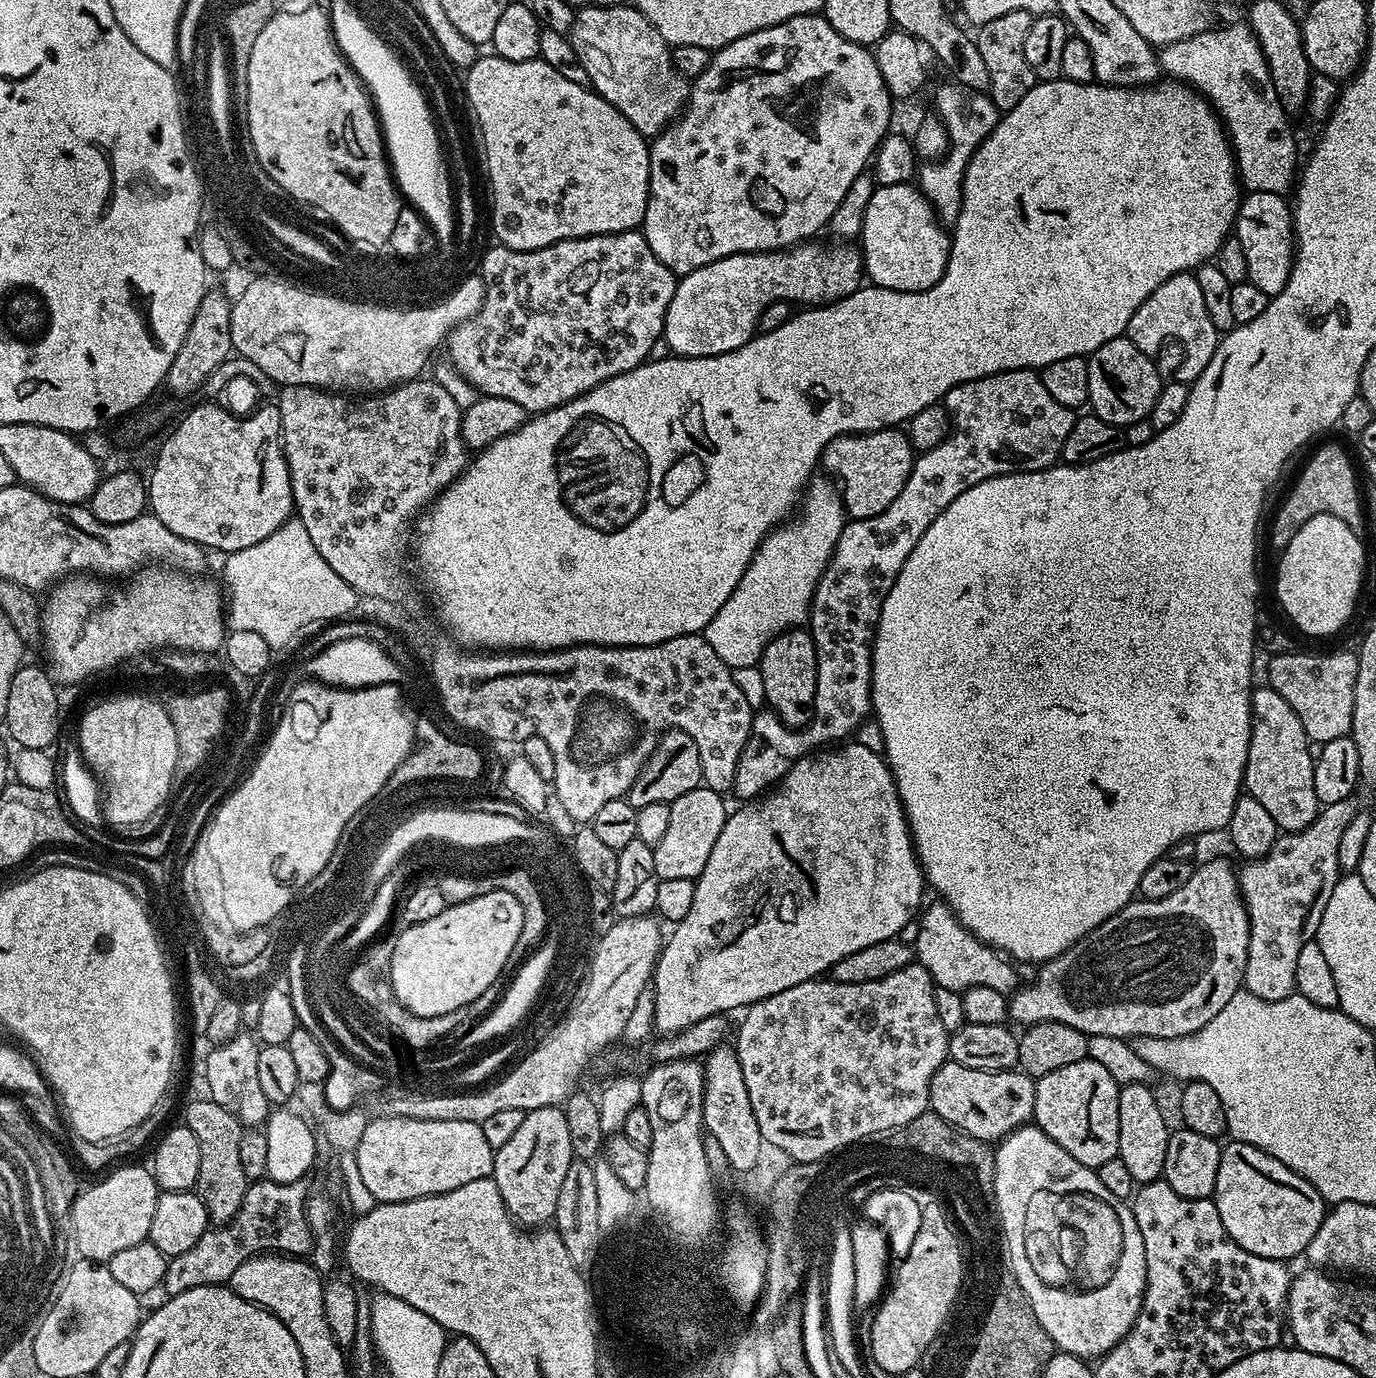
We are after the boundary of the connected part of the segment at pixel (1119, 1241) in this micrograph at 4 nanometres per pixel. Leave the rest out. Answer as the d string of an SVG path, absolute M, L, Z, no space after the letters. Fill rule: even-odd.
M1035 1126L1016 1128L1003 1140L995 1145L996 1173L994 1174L994 1190L1000 1198L1000 1213L1002 1213L1002 1227L1006 1230L1006 1245L1010 1252L1010 1266L1019 1286L1028 1296L1034 1314L1038 1314L1038 1322L1042 1322L1042 1330L1050 1334L1053 1345L1059 1351L1069 1352L1081 1358L1099 1358L1105 1356L1118 1342L1122 1342L1125 1334L1132 1329L1138 1318L1138 1310L1144 1301L1144 1287L1146 1286L1146 1246L1142 1246L1142 1234L1138 1230L1138 1222L1134 1222L1131 1207L1125 1201L1114 1198L1102 1182L1098 1182L1095 1171L1085 1168L1058 1142L1054 1142L1044 1131Z

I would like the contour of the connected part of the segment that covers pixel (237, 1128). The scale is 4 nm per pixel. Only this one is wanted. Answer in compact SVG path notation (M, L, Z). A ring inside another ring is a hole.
M189 1099L184 1108L183 1127L188 1128L194 1138L198 1138L198 1150L202 1150L202 1159L198 1165L198 1178L196 1179L195 1193L202 1198L202 1202L208 1211L208 1219L213 1225L219 1226L228 1224L234 1218L234 1214L240 1212L242 1198L246 1194L250 1181L246 1178L246 1170L242 1170L242 1158L238 1151L238 1146L242 1142L246 1128L241 1124L226 1106L218 1106L218 1102L211 1099L196 1101Z

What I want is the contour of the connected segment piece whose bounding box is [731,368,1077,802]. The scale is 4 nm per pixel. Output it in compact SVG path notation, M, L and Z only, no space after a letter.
M1031 368L999 372L962 382L945 394L942 403L948 409L950 431L941 444L929 452L919 453L913 459L910 478L906 478L902 494L898 494L898 498L894 498L894 502L890 502L882 514L861 520L849 519L845 523L830 562L812 595L810 631L818 658L818 686L812 703L811 721L801 729L788 728L771 710L757 711L753 715L752 729L742 750L742 758L738 758L738 770L734 770L731 787L733 793L741 796L741 801L755 800L757 796L767 793L780 783L780 779L797 760L821 746L843 741L848 738L843 736L851 732L853 735L869 719L872 712L872 643L876 637L882 602L886 594L890 594L890 586L898 583L900 571L918 546L918 538L922 538L932 523L947 512L966 490L978 488L987 480L1003 478L1007 472L1043 472L1051 469L1061 459L1060 451L1066 442L1066 434L1070 434L1077 418L1073 409L1063 408L1054 402L1054 398L1050 398L1046 386L1042 386L1039 371Z

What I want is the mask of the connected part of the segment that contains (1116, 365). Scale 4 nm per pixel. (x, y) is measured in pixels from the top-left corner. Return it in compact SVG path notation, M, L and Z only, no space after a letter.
M1127 335L1102 342L1102 346L1098 346L1098 350L1087 357L1087 362L1090 370L1087 407L1091 415L1117 426L1148 419L1150 410L1154 410L1154 402L1158 402L1162 377L1154 362L1146 358L1146 354L1142 354L1142 350L1138 350L1138 346L1134 346Z

